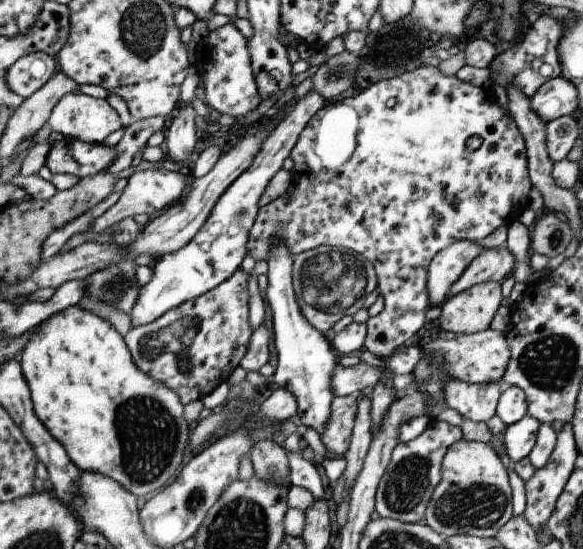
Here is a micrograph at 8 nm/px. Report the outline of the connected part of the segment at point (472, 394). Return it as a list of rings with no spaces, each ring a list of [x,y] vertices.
[[[459,380],[446,381],[448,406],[463,419],[486,422],[495,415],[500,387],[497,381],[487,384],[468,384]]]

